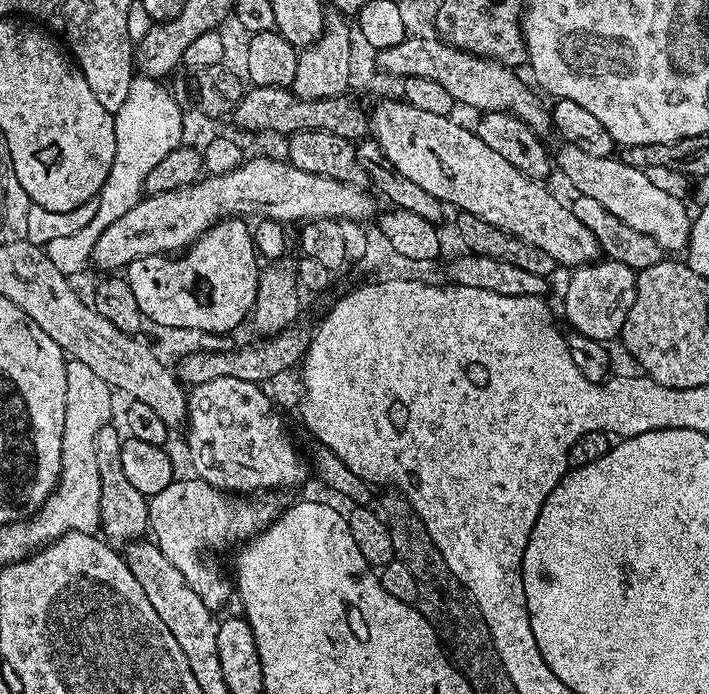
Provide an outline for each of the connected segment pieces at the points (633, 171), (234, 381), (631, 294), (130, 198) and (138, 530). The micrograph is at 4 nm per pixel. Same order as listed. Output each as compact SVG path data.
M570 143L563 147L560 153L555 153L554 164L558 172L577 188L575 191L579 195L595 198L603 208L610 210L610 214L614 214L614 218L622 218L626 226L642 234L650 234L665 253L680 254L687 249L693 217L690 212L688 216L681 197L656 189L650 178L646 178L643 168L626 166L626 162L612 156L586 154L586 150L578 150L578 146Z
M214 378L214 382L202 382L195 385L188 392L188 419L186 421L186 429L188 428L188 452L192 455L192 468L197 477L206 481L210 486L219 488L222 492L229 494L263 494L273 490L287 490L292 488L295 484L303 482L307 476L310 476L310 468L300 461L300 456L296 453L296 448L292 445L292 440L288 437L288 428L284 425L281 409L272 404L270 398L266 398L260 384L255 384L249 380L242 378Z
M601 259L599 262L584 264L581 268L575 269L564 288L564 316L568 319L568 328L581 332L586 338L594 338L601 342L616 340L620 331L624 329L626 314L630 306L634 306L636 297L636 274L637 269L630 266L622 266L617 260Z
M133 75L130 94L126 94L126 102L115 112L116 149L114 162L110 166L110 174L102 186L98 197L98 214L82 226L70 238L54 238L46 246L47 254L64 276L75 278L84 267L89 267L94 244L98 238L113 224L134 210L138 198L145 195L146 176L166 154L182 144L184 136L184 116L180 113L180 104L164 89L165 85L149 76Z
M109 422L98 430L98 438L94 442L94 455L98 458L98 474L102 478L102 502L100 503L100 527L103 535L113 545L124 546L133 540L141 539L149 531L148 501L122 474L122 446L124 440L120 436L121 429Z

